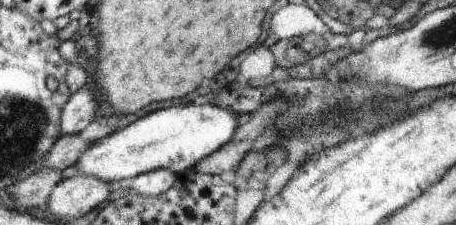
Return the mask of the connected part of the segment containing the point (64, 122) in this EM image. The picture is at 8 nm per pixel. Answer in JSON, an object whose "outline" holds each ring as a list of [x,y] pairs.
{"outline":[[[83,87],[72,93],[60,114],[60,137],[82,132],[95,120],[96,108],[98,104],[90,90]]]}

